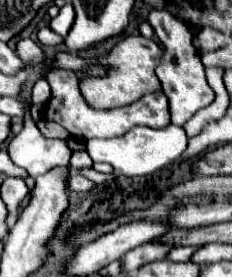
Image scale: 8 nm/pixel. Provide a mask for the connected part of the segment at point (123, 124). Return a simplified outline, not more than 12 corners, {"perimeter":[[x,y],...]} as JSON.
{"perimeter":[[51,70],[45,118],[71,138],[115,138],[169,124],[167,96],[95,110],[81,74]]}

